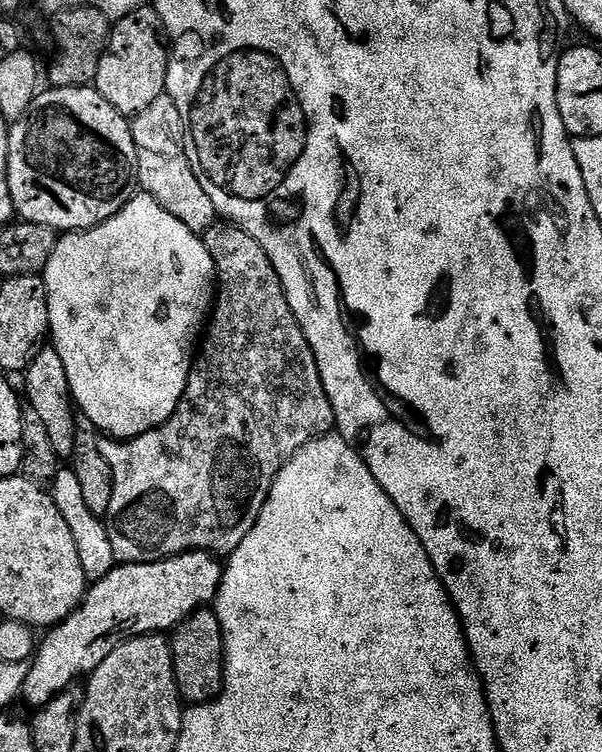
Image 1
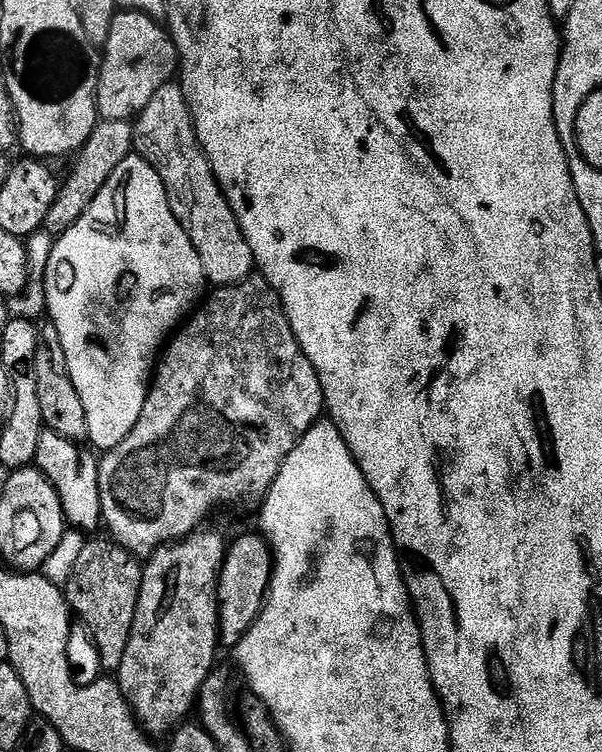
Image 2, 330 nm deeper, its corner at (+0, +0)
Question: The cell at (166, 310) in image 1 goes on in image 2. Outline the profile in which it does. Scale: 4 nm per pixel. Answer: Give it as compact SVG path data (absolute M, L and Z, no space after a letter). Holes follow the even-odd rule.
M133 154L124 159L114 170L114 174L110 174L106 186L102 186L102 190L98 194L98 198L94 198L90 210L86 210L86 214L82 214L82 218L78 218L78 222L74 222L74 226L70 226L70 230L66 230L53 243L42 283L44 283L44 300L48 303L47 319L58 330L58 338L62 338L62 350L66 350L68 377L74 382L74 386L78 390L78 398L82 398L82 406L86 409L87 443L96 450L114 449L130 434L130 430L134 430L134 426L142 414L142 406L146 406L148 389L152 383L154 369L162 349L167 345L173 333L185 323L189 313L201 303L202 297L205 295L204 288L206 289L198 250L194 250L186 230L170 210L170 202L166 198L162 178L158 178L156 171L141 156Z

